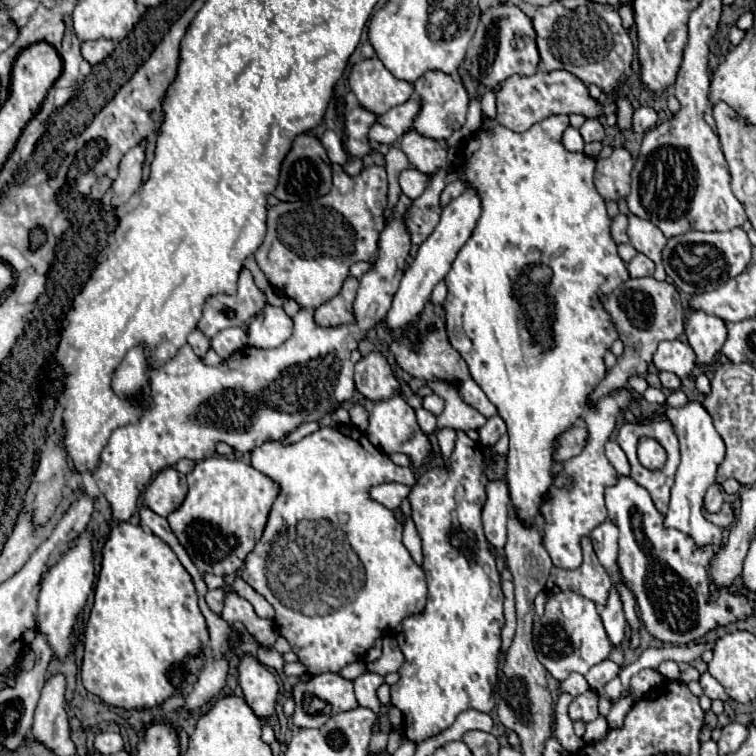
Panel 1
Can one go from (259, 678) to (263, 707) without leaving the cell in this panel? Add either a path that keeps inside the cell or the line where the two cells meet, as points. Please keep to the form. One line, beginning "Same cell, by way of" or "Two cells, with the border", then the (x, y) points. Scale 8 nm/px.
Same cell, by way of (269, 693)

